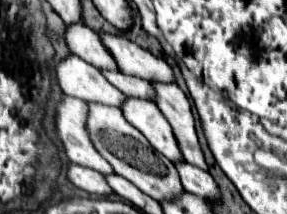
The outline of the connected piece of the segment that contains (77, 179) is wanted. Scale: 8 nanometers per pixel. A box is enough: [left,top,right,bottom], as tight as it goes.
[67,162,113,196]

